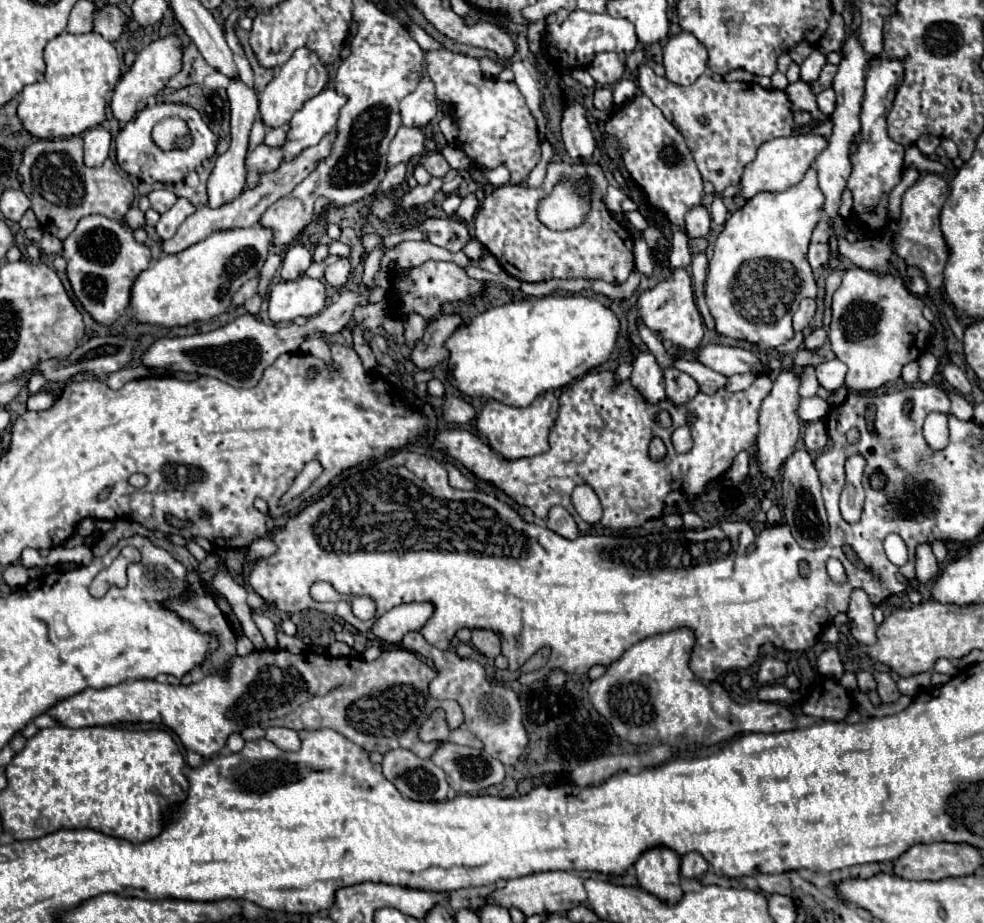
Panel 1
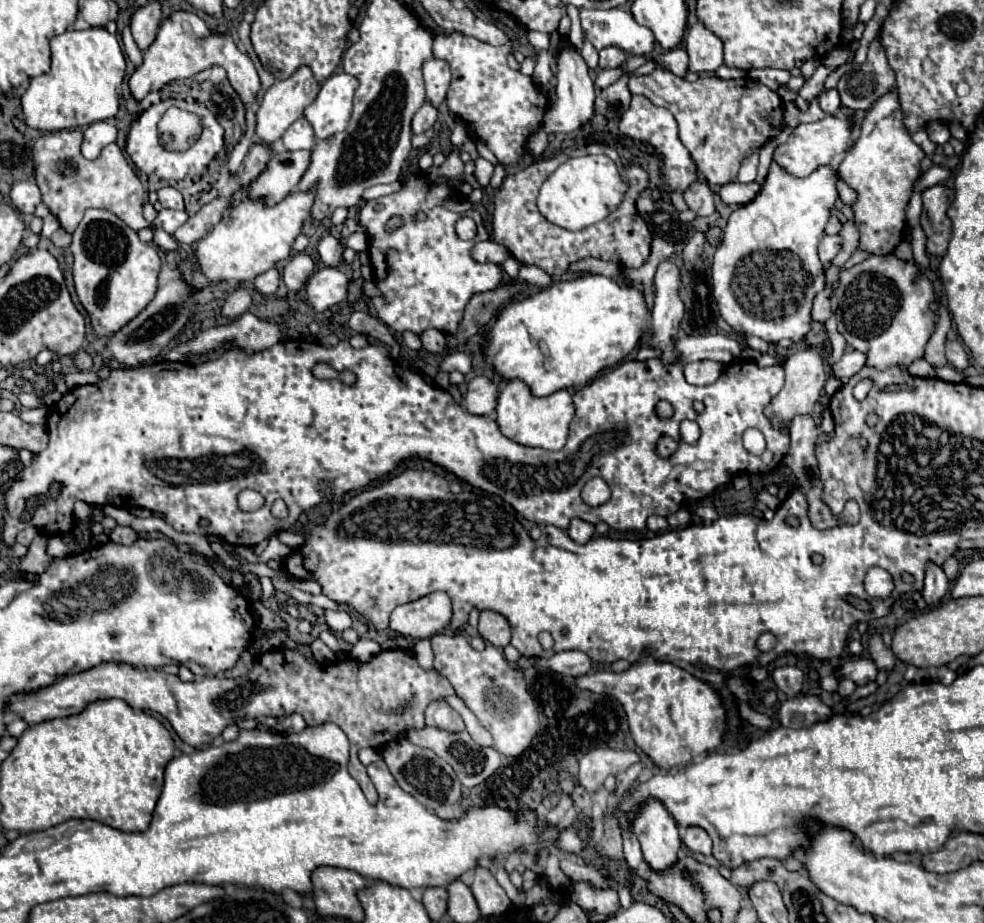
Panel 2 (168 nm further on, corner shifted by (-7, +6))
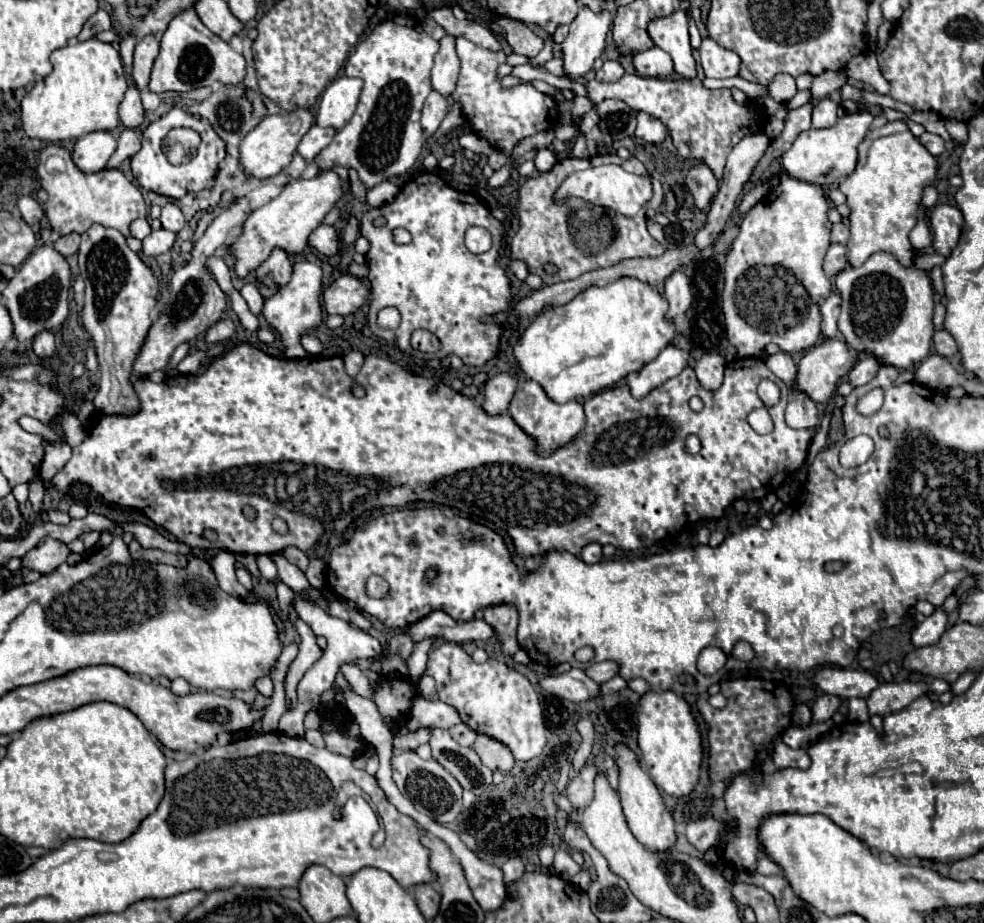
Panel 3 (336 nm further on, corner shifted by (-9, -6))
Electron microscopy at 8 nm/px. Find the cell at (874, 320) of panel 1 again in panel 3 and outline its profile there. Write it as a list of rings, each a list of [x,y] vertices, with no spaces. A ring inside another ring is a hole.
[[[876,252],[860,268],[844,268],[836,276],[842,296],[838,328],[846,342],[860,352],[870,352],[880,364],[912,370],[930,354],[932,346],[932,282],[920,268],[902,266],[892,254]]]

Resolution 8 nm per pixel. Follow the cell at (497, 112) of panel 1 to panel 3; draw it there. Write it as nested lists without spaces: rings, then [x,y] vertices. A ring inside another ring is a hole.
[[[458,38],[456,52],[462,62],[462,68],[452,98],[462,102],[464,114],[466,118],[470,118],[472,128],[494,148],[512,150],[522,138],[556,126],[558,106],[552,96],[538,92],[531,83],[516,84],[512,88],[502,90],[500,80],[496,78],[496,68],[506,63],[506,54],[503,51],[485,50],[464,38]]]

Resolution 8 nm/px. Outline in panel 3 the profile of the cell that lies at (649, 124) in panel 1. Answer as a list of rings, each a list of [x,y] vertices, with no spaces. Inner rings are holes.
[[[638,112],[636,136],[644,138],[646,142],[662,142],[666,138],[666,134],[668,134],[668,130],[658,118],[654,118],[654,116],[646,114],[646,112]]]

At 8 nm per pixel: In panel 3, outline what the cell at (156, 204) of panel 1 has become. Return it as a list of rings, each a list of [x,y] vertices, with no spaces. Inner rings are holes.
[[[166,204],[162,208],[160,222],[162,222],[162,228],[166,228],[166,230],[170,230],[174,234],[178,234],[184,228],[184,224],[186,224],[184,214],[182,214],[182,210],[176,204]]]

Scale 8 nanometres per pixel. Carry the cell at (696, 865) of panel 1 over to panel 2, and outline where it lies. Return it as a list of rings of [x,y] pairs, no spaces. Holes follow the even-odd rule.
[[[684,828],[682,842],[692,852],[698,852],[698,854],[704,854],[704,856],[712,854],[712,840],[710,840],[710,836],[702,828]]]

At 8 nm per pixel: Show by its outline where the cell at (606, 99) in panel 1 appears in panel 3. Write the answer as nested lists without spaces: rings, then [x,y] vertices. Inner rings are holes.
[[[604,100],[598,104],[596,114],[600,118],[598,128],[610,136],[612,142],[632,138],[636,130],[636,112],[620,100]]]

